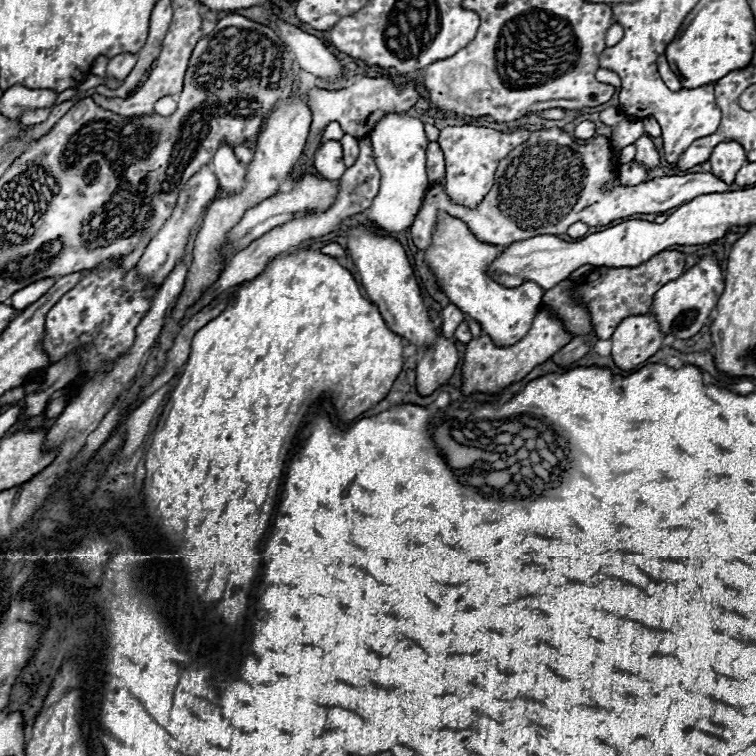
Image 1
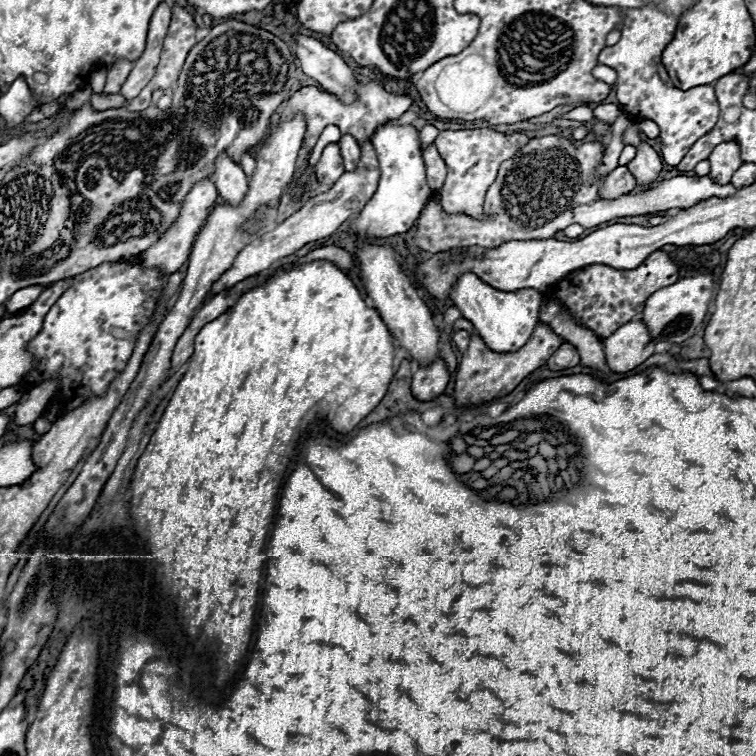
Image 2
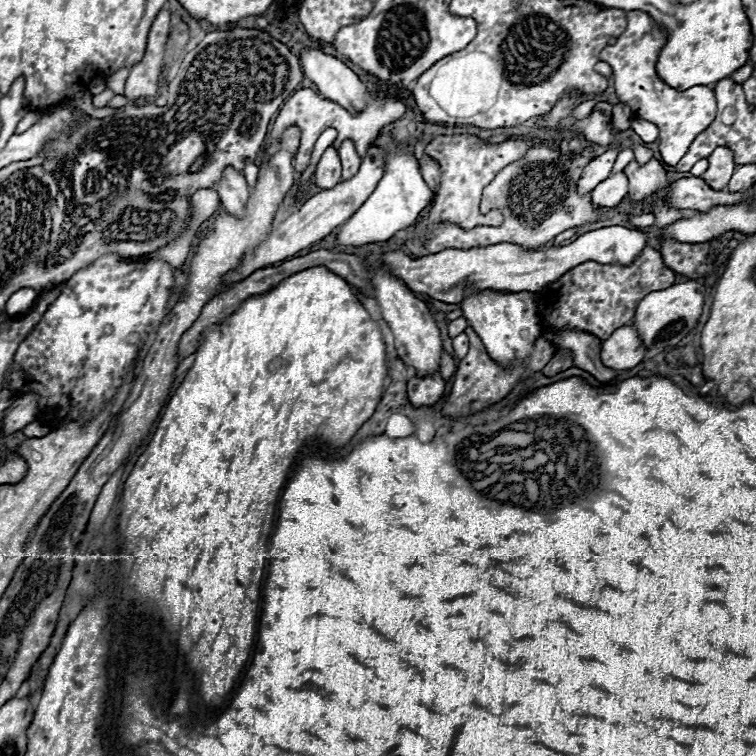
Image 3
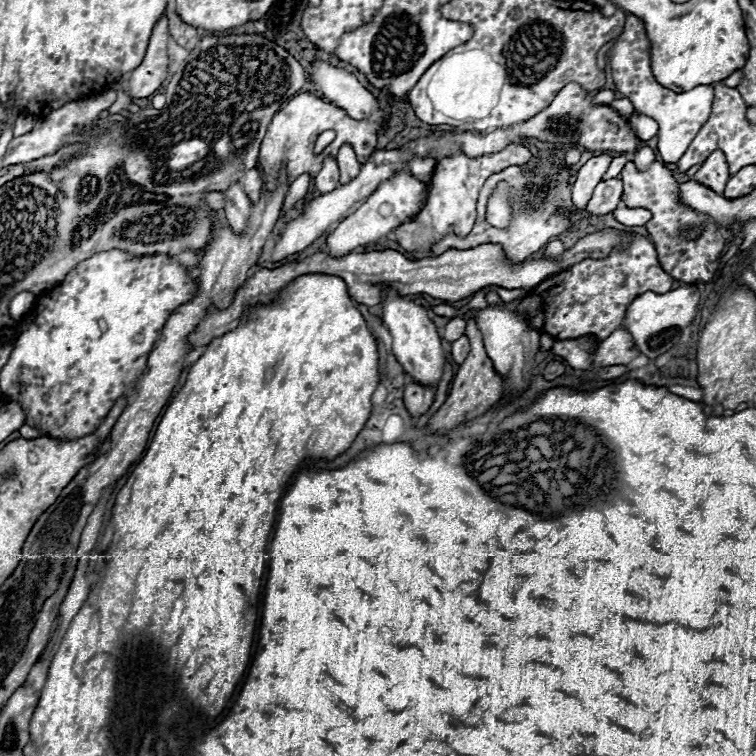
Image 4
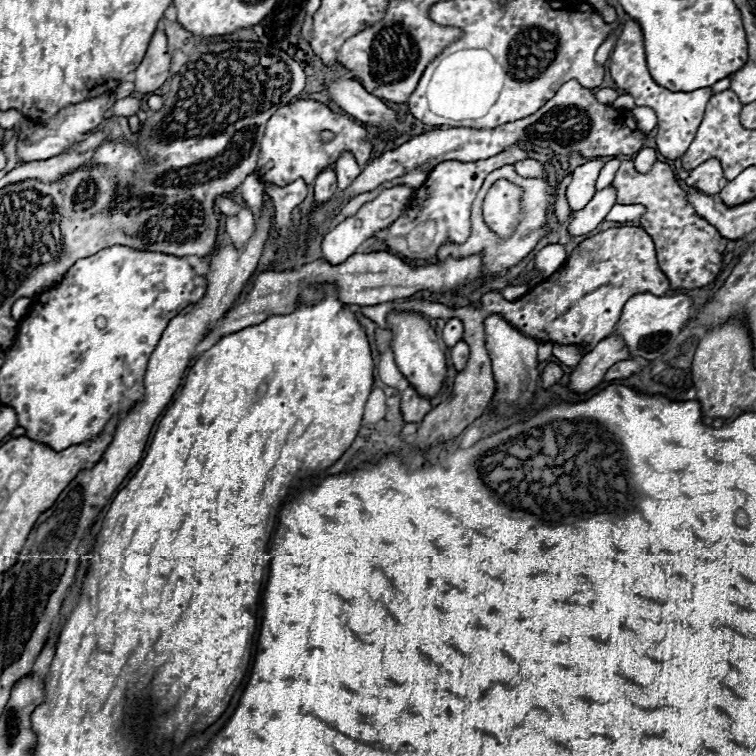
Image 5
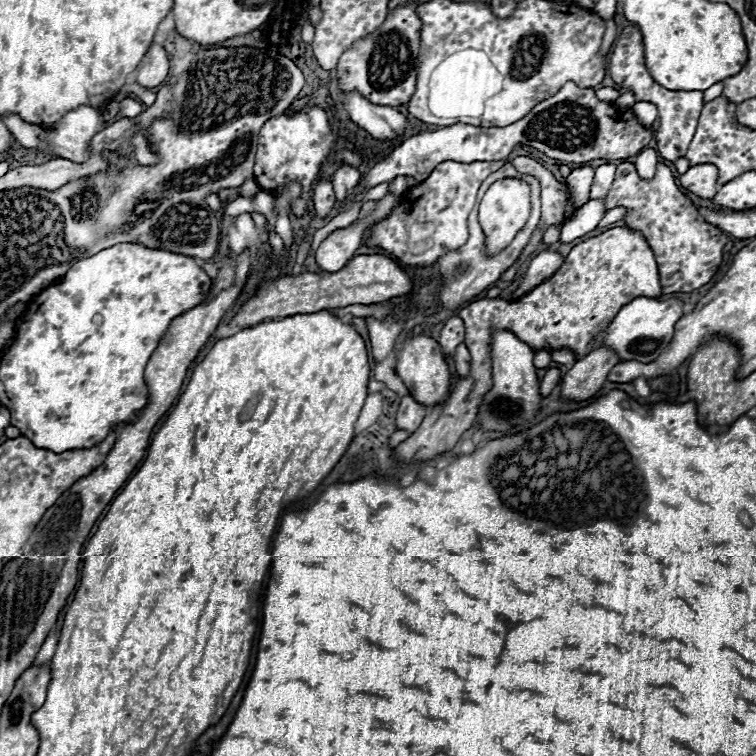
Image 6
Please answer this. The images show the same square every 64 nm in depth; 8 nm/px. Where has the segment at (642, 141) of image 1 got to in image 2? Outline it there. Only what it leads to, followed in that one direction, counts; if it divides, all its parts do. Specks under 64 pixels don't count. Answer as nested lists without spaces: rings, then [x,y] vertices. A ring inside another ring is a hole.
[[[640,142],[638,154],[628,164],[628,168],[636,176],[636,182],[638,182],[636,188],[648,188],[652,182],[658,180],[658,174],[662,170],[662,160],[660,160],[658,152],[648,142]]]

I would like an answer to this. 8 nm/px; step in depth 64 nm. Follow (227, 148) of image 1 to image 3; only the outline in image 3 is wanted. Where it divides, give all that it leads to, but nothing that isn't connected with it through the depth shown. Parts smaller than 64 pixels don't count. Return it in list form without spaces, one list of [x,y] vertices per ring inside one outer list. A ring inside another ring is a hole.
[[[230,166],[224,168],[220,182],[214,184],[214,190],[218,192],[222,206],[228,212],[234,212],[234,216],[242,216],[246,196],[250,196],[250,190],[248,190],[248,184],[246,184],[242,172],[238,172]]]

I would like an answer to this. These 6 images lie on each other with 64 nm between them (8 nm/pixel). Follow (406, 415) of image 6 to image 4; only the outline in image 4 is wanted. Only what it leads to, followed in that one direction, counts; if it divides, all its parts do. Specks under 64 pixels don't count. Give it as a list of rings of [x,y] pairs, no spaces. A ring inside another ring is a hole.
[[[410,382],[404,390],[404,404],[412,416],[422,416],[428,412],[430,404],[434,402],[434,396],[436,396],[436,386]]]

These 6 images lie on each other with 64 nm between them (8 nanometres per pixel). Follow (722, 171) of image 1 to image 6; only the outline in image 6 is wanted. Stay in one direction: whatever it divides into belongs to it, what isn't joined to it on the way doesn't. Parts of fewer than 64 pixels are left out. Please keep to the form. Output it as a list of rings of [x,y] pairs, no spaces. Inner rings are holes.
[[[698,164],[692,166],[684,176],[680,176],[680,184],[682,188],[686,188],[688,192],[708,200],[714,198],[714,194],[718,192],[718,168],[714,164]]]

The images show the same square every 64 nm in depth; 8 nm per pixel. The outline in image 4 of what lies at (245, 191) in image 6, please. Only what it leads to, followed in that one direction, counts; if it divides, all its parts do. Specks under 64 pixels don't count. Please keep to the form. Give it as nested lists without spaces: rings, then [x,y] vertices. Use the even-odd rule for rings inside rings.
[[[250,168],[242,178],[242,186],[246,188],[246,194],[250,196],[250,200],[254,202],[254,200],[258,200],[258,196],[260,196],[260,190],[262,190],[262,178],[260,178],[260,172],[258,172],[258,168]]]

